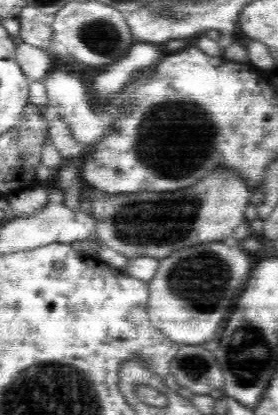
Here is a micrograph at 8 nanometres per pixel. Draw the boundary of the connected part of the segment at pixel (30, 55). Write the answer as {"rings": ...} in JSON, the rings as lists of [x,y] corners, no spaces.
{"rings":[[[23,42],[17,46],[16,59],[29,82],[42,82],[53,68],[53,55],[45,49]]]}

